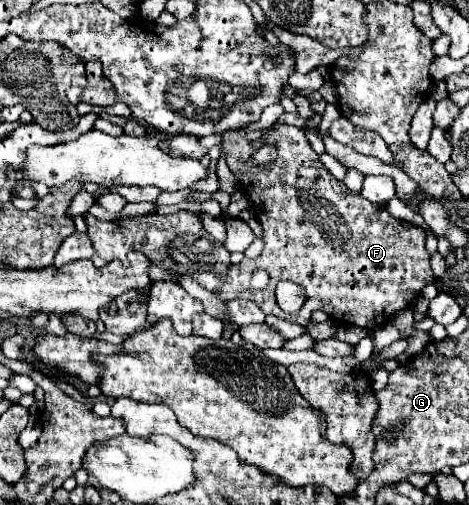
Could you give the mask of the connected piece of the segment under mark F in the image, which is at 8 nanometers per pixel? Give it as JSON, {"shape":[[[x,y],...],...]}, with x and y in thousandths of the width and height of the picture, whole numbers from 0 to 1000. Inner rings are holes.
{"shape":[[[588,244],[571,255],[563,255],[554,279],[567,291],[584,291],[593,311],[571,327],[546,327],[537,319],[537,307],[546,303],[546,291],[529,275],[525,255],[490,259],[473,267],[469,299],[482,311],[482,323],[503,354],[516,358],[529,382],[529,394],[537,410],[550,410],[550,438],[563,450],[563,493],[554,509],[546,513],[520,513],[507,525],[490,525],[482,556],[473,560],[473,572],[456,580],[469,596],[490,592],[533,592],[542,596],[563,620],[580,620],[595,630],[614,634],[623,624],[608,620],[593,604],[584,572],[593,556],[623,556],[652,572],[652,596],[638,618],[629,620],[625,634],[646,644],[646,634],[661,634],[674,614],[693,616],[701,632],[723,644],[776,648],[776,651],[802,651],[832,636],[832,628],[866,608],[874,608],[891,584],[896,572],[925,556],[925,541],[917,533],[917,505],[908,497],[908,461],[900,450],[836,430],[819,406],[797,406],[793,398],[780,398],[768,382],[742,378],[742,370],[721,358],[678,315],[674,299],[661,291],[648,259],[627,248],[601,248]],[[546,533],[563,533],[576,545],[576,560],[563,572],[542,572],[533,564],[537,541]]]}

